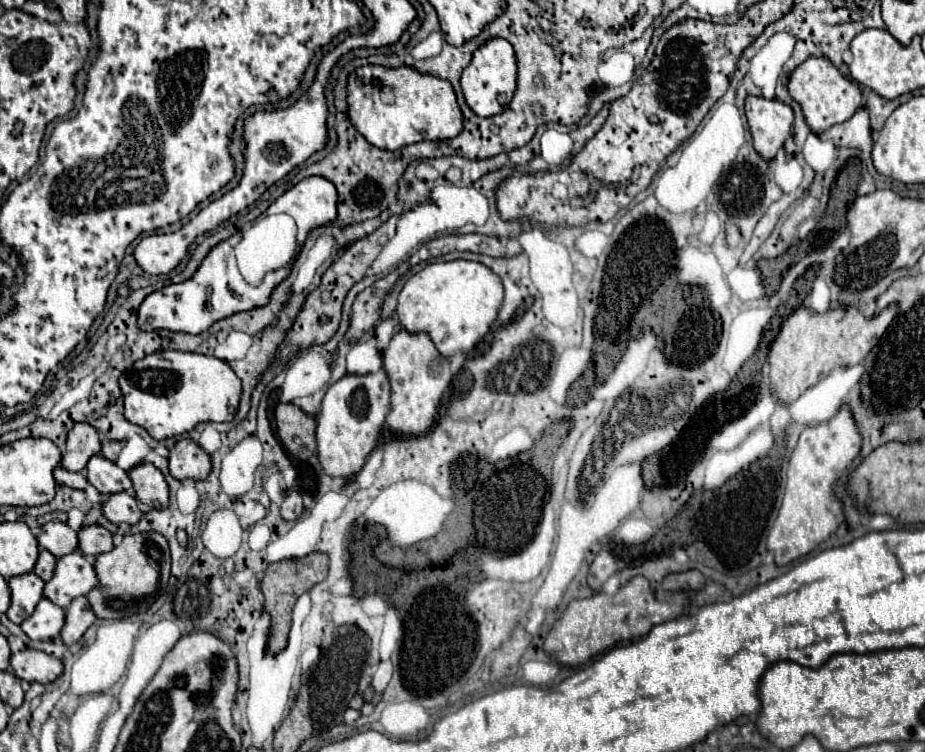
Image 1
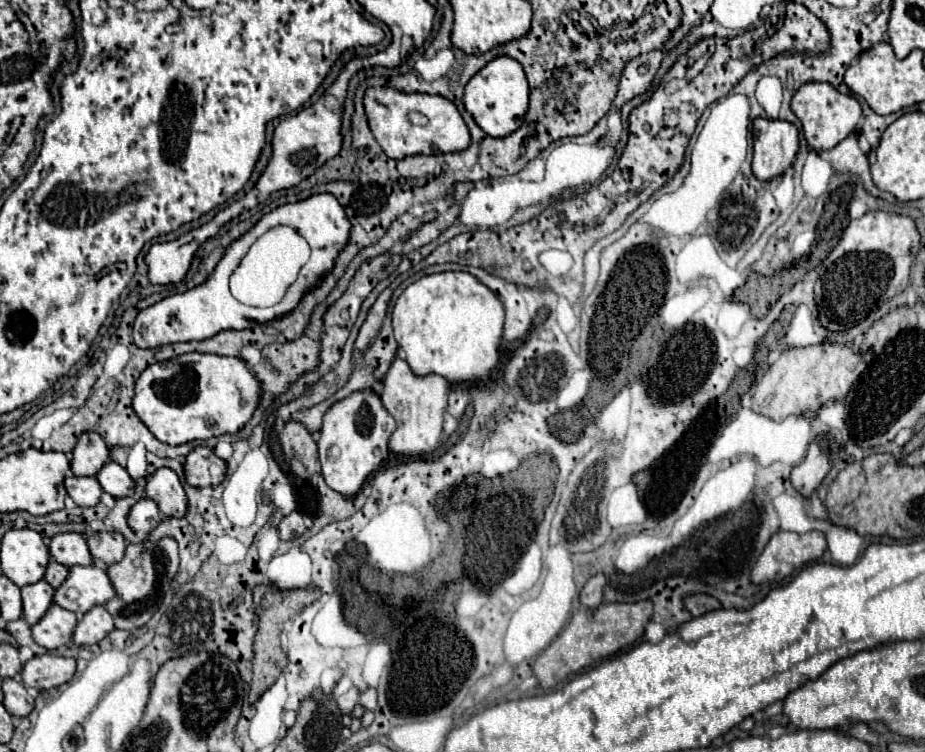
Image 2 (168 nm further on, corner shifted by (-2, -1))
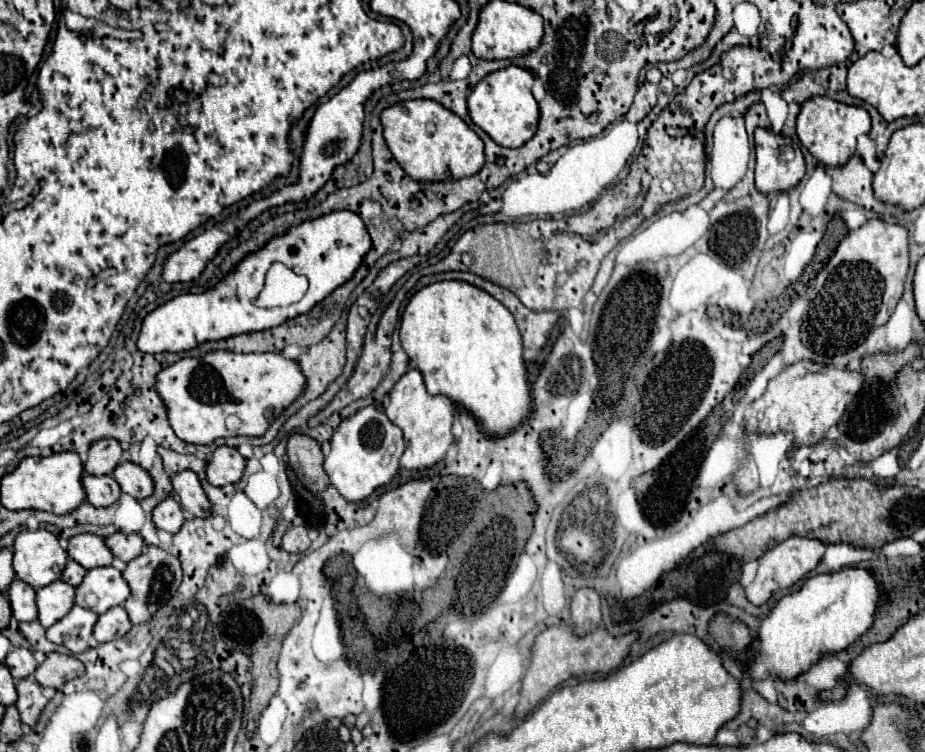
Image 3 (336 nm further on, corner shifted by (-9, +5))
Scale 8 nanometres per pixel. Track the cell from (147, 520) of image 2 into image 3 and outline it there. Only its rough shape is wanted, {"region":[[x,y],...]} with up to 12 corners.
{"region":[[176,498],[154,508],[156,528],[174,534],[184,524]]}

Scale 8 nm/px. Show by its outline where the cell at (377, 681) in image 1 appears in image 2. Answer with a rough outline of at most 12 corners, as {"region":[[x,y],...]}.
{"region":[[367,688],[361,694],[359,704],[365,710],[375,710],[377,690]]}

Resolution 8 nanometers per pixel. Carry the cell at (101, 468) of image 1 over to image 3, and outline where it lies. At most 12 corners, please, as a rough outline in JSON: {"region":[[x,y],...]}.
{"region":[[134,462],[118,464],[114,478],[138,500],[154,494],[152,476]]}

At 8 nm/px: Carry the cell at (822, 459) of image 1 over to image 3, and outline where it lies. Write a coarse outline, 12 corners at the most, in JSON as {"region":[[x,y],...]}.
{"region":[[802,536],[766,550],[746,588],[754,606],[790,588],[826,546]]}

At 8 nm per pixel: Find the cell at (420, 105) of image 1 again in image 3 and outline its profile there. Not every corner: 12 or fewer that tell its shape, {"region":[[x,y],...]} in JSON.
{"region":[[434,100],[380,118],[416,182],[478,174],[482,140]]}

